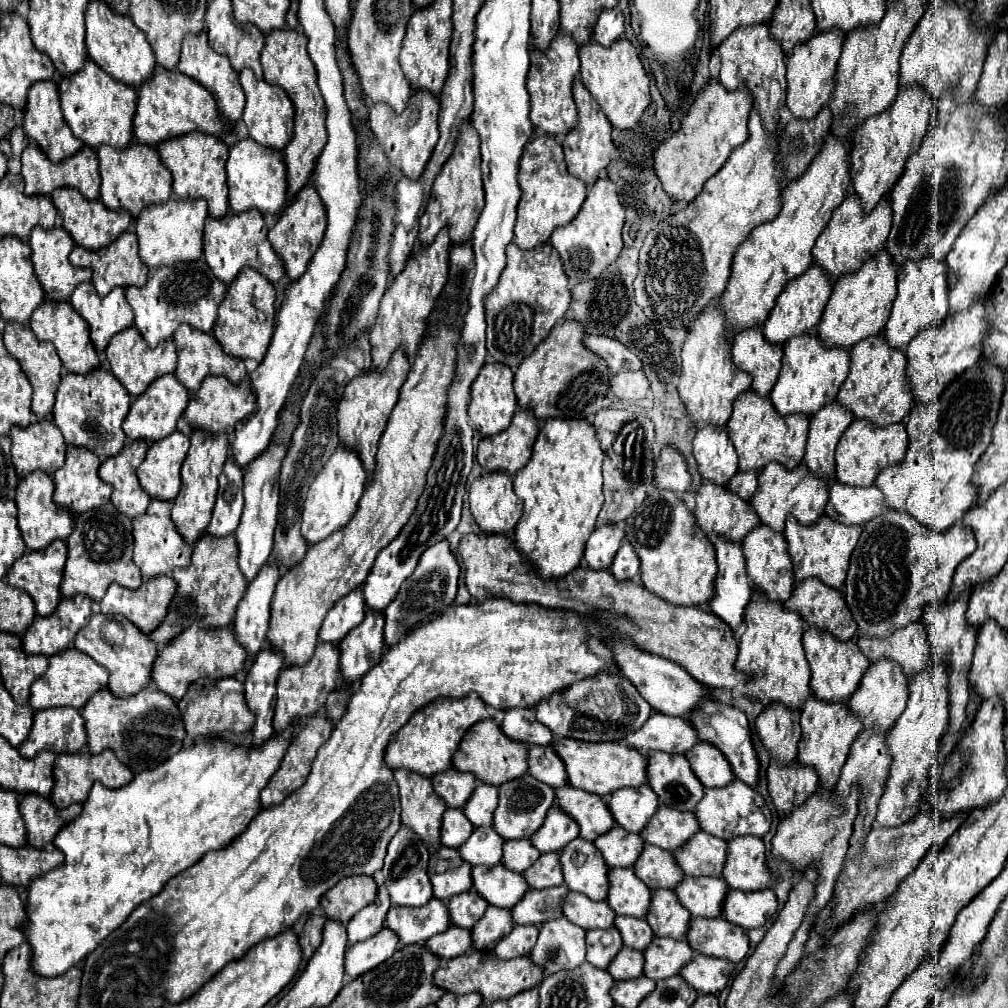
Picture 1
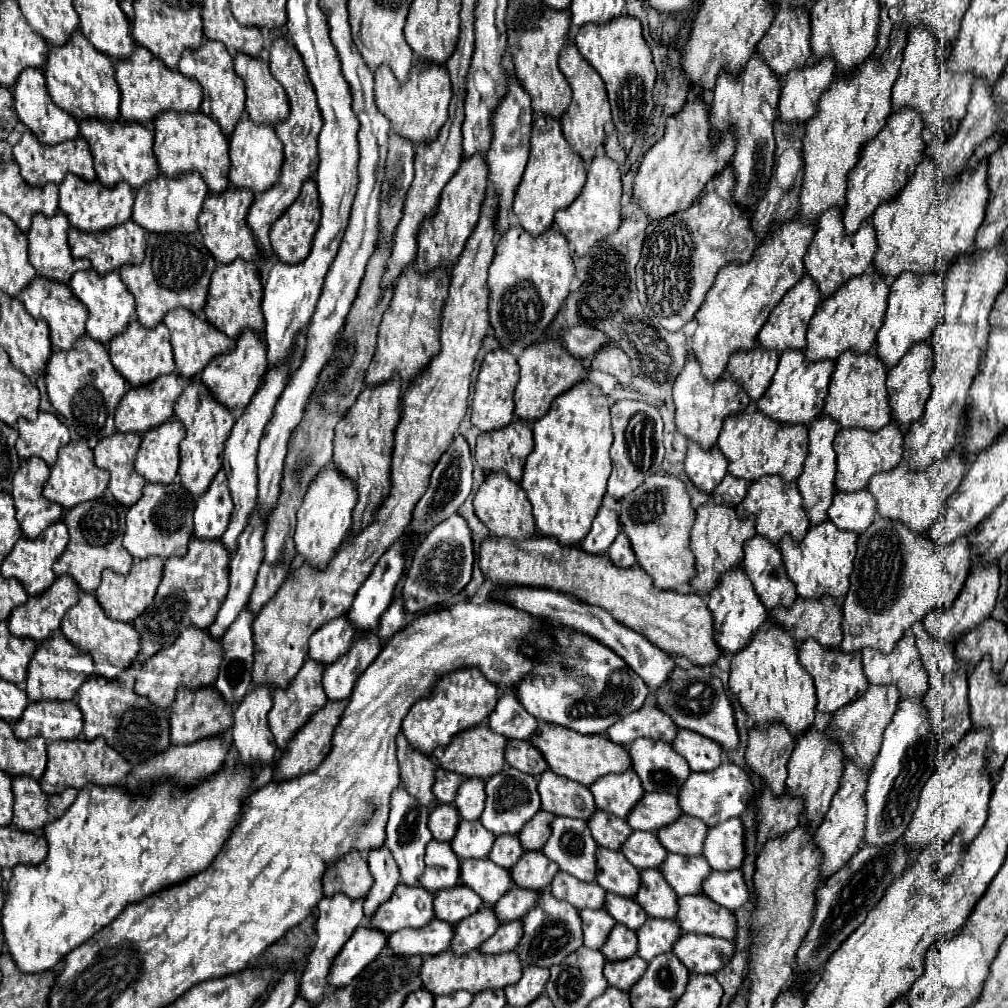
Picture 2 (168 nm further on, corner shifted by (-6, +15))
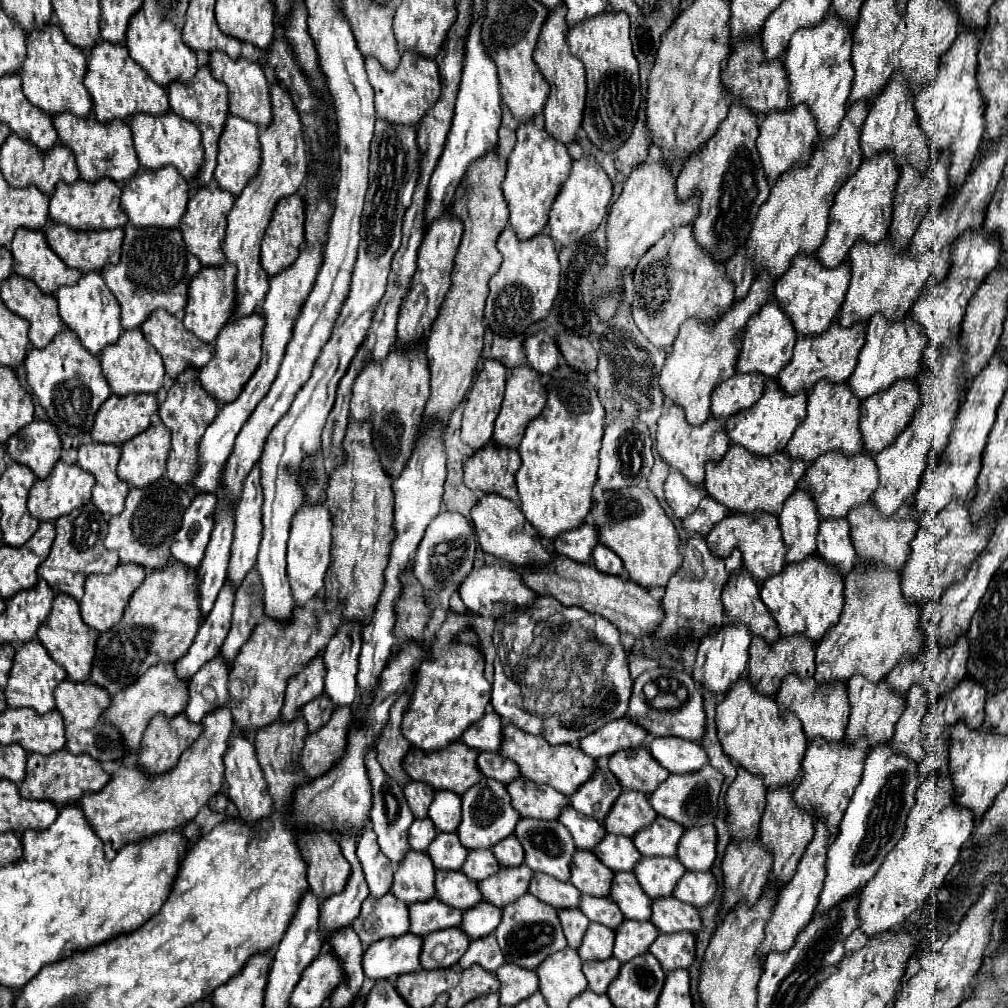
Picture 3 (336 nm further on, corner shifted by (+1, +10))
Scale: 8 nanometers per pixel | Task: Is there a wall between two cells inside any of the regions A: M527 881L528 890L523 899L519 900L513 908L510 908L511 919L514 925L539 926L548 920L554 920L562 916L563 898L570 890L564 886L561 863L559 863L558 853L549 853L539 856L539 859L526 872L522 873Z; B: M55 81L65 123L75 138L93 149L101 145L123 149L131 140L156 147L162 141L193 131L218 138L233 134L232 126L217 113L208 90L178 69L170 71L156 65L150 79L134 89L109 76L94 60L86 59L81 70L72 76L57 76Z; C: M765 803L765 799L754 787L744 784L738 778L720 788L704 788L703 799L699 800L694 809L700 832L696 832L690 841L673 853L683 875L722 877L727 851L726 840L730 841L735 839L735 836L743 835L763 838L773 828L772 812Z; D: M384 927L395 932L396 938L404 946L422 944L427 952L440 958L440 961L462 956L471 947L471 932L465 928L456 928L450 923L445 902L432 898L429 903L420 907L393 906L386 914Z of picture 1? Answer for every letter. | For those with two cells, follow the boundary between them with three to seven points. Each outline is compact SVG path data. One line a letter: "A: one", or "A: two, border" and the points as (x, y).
A: two, border (563, 885), (543, 889), (528, 889)
B: two, border (136, 89), (136, 106), (131, 123), (131, 136), (133, 139)
C: two, border (700, 831), (706, 831), (725, 841)
D: two, border (451, 926), (437, 932), (421, 943)

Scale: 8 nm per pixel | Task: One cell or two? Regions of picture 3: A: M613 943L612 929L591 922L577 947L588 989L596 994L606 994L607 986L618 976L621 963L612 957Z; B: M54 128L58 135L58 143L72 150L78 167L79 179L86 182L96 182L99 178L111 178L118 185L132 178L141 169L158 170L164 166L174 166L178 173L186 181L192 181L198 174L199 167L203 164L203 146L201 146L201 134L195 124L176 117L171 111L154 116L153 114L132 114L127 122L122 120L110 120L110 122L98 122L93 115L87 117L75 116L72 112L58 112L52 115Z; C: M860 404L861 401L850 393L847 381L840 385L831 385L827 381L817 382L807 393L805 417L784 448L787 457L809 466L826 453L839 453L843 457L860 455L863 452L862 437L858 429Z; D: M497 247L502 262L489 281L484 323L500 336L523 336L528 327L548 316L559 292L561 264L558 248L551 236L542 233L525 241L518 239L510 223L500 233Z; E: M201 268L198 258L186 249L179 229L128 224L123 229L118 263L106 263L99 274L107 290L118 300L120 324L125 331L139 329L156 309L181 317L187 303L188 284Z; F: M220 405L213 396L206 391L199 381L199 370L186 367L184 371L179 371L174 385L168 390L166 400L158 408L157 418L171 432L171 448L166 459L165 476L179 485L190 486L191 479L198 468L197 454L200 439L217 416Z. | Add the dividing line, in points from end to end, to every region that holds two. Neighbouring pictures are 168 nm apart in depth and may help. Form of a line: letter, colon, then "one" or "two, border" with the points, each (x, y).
A: two, border (611, 957), (597, 959), (583, 961)
B: two, border (127, 122), (134, 153), (141, 168)
C: one
D: one
E: one
F: one

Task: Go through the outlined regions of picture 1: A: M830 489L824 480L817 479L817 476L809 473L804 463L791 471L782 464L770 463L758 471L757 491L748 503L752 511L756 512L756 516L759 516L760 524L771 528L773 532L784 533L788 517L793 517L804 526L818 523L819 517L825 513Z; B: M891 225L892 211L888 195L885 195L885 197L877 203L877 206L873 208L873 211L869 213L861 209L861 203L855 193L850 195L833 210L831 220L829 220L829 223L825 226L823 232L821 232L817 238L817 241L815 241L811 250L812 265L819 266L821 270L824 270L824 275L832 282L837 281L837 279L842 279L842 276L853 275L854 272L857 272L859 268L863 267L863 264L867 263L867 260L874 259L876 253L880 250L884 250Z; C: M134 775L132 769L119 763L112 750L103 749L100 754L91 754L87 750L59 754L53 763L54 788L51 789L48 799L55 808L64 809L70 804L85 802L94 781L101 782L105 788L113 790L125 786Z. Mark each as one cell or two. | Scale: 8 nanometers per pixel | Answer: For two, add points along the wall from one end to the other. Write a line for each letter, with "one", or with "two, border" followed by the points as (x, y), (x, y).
A: one
B: one
C: one

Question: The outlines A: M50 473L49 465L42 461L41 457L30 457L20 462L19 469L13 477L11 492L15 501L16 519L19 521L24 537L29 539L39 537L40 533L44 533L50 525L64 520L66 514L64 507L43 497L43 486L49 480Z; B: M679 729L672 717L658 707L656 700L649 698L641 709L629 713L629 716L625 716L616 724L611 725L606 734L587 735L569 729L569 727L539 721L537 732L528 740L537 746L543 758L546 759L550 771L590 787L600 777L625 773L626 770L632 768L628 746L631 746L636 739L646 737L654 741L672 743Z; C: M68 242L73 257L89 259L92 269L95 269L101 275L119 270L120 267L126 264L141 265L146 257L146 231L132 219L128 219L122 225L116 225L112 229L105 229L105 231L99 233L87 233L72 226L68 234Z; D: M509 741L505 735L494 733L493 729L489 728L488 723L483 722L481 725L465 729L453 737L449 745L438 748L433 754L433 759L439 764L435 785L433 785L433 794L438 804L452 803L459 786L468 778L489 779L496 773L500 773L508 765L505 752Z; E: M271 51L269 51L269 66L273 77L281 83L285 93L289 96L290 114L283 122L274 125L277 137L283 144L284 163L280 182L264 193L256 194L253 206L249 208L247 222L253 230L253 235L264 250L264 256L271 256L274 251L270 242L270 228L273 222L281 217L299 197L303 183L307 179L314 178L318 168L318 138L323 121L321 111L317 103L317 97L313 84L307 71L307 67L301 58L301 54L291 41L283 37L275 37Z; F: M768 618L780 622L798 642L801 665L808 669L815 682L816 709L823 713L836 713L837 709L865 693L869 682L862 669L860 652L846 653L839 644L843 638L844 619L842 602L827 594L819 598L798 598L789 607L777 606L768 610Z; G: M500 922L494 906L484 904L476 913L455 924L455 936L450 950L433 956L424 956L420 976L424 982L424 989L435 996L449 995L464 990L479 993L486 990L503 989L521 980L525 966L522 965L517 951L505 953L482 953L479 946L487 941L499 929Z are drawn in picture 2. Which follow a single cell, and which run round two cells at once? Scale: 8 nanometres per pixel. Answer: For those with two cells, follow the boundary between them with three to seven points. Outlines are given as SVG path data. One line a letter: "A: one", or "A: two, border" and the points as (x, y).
A: one
B: two, border (605, 735), (616, 742), (627, 748)
C: one
D: two, border (439, 766), (460, 773), (466, 779)
E: one
F: two, border (799, 643), (805, 637), (812, 636), (826, 647), (837, 646)
G: two, border (478, 948), (461, 954), (450, 950)

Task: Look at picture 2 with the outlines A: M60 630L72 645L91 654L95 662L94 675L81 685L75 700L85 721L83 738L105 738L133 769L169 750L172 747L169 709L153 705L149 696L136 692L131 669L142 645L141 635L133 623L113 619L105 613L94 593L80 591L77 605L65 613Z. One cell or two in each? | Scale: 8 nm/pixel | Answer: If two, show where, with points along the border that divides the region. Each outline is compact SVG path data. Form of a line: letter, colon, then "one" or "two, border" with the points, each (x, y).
A: two, border (130, 671), (123, 671), (111, 679), (100, 674), (94, 674)

